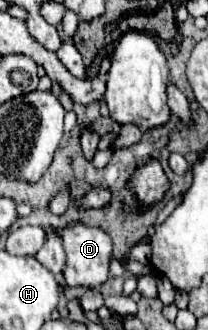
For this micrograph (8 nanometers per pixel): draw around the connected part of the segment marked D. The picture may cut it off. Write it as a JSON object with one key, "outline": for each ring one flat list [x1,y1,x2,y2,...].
{"outline":[[73,223,61,229,63,249,67,255,67,263,63,269,65,283,69,287,99,287,109,277,109,261,111,261,111,239,107,233,103,233,97,227,89,227,83,223]]}

